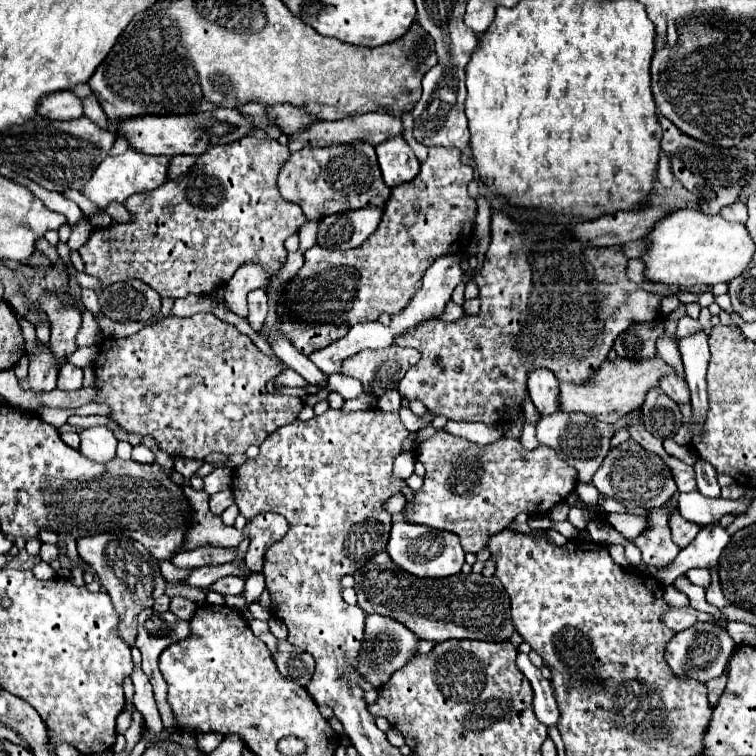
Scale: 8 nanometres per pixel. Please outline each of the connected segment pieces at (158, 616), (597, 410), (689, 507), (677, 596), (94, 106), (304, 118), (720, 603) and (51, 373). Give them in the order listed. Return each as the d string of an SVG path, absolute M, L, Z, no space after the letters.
M146 608L146 610L142 610L140 616L138 616L138 638L136 638L136 646L138 646L138 650L142 652L142 670L144 670L144 674L148 676L148 680L150 680L150 684L152 684L152 688L154 688L154 698L156 698L160 716L162 716L162 720L164 720L164 728L166 728L170 734L178 730L178 724L176 724L176 720L174 720L174 716L172 716L172 708L170 708L170 704L168 704L168 700L166 700L166 690L168 690L168 686L166 686L166 682L164 682L164 678L159 670L158 659L164 648L168 648L172 642L178 642L178 640L188 638L188 634L190 634L188 622L176 618L172 612L156 612L154 608Z
M658 354L644 360L608 360L600 366L600 370L586 382L586 384L560 384L560 408L564 412L584 412L588 416L594 416L600 422L618 422L628 412L640 408L644 404L644 398L650 388L656 388L660 378L672 374L674 368L668 366Z
M698 492L680 494L678 496L678 512L684 520L706 526L720 520L724 514L744 514L748 510L746 496L738 500L724 500L724 498L704 498Z
M666 586L664 588L664 596L665 602L671 607L684 607L688 606L689 599L684 594L676 590L676 588L672 586Z
M94 94L91 96L82 99L84 114L98 126L103 129L106 129L109 125L109 120L101 108L97 98Z
M278 104L278 106L268 106L266 108L268 120L280 128L282 134L294 134L306 126L310 126L314 120L302 108L294 108L292 104Z
M710 570L710 574L712 574L712 582L710 582L710 586L706 588L706 602L712 604L712 606L716 606L716 608L724 608L724 606L728 606L730 602L728 602L728 598L724 598L724 592L720 590L718 574L716 574L714 570Z
M38 344L38 352L34 356L28 356L28 360L30 360L30 366L28 366L30 390L42 392L42 390L56 388L60 366L56 364L56 358L52 356L52 352L46 346Z

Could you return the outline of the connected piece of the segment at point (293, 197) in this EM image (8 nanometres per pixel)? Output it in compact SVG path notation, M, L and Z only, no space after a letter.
M368 142L338 144L330 148L303 148L292 153L280 170L278 188L284 200L302 206L308 220L322 220L330 214L358 210L368 206L384 206L390 188L382 180L374 146Z

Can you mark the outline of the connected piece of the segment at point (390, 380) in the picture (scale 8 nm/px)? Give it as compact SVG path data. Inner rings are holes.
M388 346L382 350L362 350L342 362L340 374L352 376L362 382L364 394L380 398L384 392L394 390L404 378L406 370L420 359L420 352L413 348Z

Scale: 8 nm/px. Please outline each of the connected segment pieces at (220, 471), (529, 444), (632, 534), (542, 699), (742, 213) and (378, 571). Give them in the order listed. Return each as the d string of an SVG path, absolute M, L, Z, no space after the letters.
M216 468L204 478L204 490L208 494L216 494L222 490L228 490L232 486L234 470L232 468Z
M524 424L524 432L522 432L522 446L526 448L526 450L534 450L534 448L538 448L540 446L540 442L536 440L536 436L534 436L534 432L536 432L536 428L534 426L530 426L530 424Z
M610 512L608 522L628 540L636 538L638 534L644 532L646 528L646 518L644 516L634 516L628 512Z
M518 654L516 664L522 670L522 674L528 678L528 682L534 690L534 712L536 712L538 720L544 722L546 726L556 726L558 706L554 702L554 692L552 692L550 682L542 676L542 672L530 662L530 658L526 654Z
M736 202L736 204L732 204L732 206L726 206L726 208L722 208L720 214L722 214L724 220L740 222L740 224L744 224L746 218L748 218L748 214L746 214L746 204L744 204L744 202Z
M382 550L354 574L354 580L358 606L364 612L398 618L398 622L404 622L404 626L408 626L422 640L444 642L448 638L466 638L506 642L514 634L514 624L510 620L510 598L500 586L500 580L494 576L486 578L474 572L460 572L448 578L418 578L400 570L388 552Z

